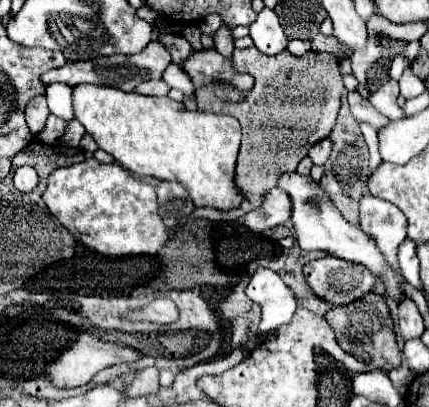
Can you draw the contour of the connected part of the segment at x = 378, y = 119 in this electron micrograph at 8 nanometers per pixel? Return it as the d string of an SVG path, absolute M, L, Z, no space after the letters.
M350 93L348 95L348 103L350 103L350 109L352 109L352 115L358 123L368 123L372 125L376 131L380 131L382 127L386 127L390 123L388 117L380 115L370 103L368 99L364 99L360 93Z

